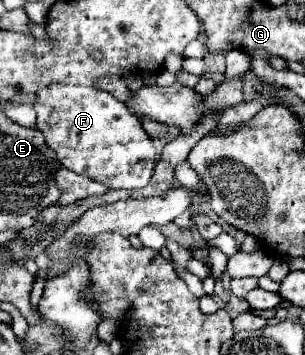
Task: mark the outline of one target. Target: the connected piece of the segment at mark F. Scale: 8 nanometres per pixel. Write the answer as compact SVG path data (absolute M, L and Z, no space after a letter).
M48 86L34 102L36 128L56 152L58 162L108 188L144 188L156 166L156 150L142 122L112 94L94 86Z

